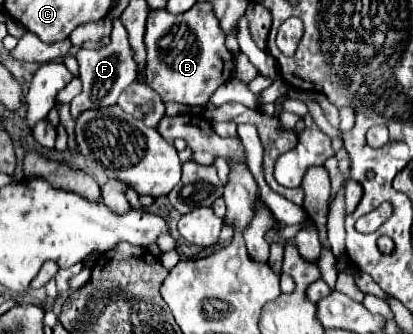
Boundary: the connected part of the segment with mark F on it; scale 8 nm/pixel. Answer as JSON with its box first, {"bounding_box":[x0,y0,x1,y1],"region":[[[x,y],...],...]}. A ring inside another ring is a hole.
{"bounding_box":[71,19,137,119],"region":[[[121,19],[113,20],[113,29],[110,35],[110,43],[103,49],[79,49],[79,79],[83,81],[83,91],[71,101],[71,115],[77,119],[77,115],[85,109],[97,109],[97,107],[109,107],[117,103],[119,93],[131,85],[137,79],[137,63],[135,55],[131,55],[131,45],[127,39],[127,29],[123,27]]]}

